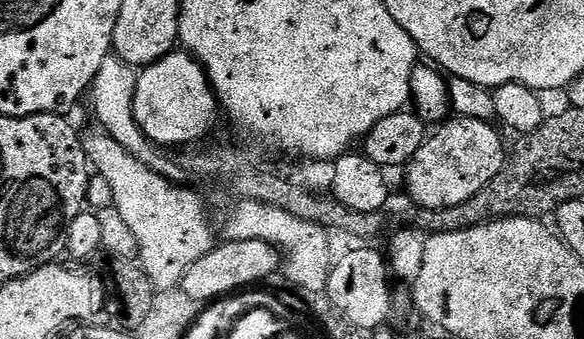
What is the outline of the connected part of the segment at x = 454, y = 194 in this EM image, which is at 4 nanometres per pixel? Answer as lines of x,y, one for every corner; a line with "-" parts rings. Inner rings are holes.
451,117
437,127
438,130
425,143
419,145
418,151
410,157
405,167
406,190
410,193
409,201
425,210
443,210
456,208
464,200
472,200
500,168
504,168
508,157
508,146
493,130
489,121

